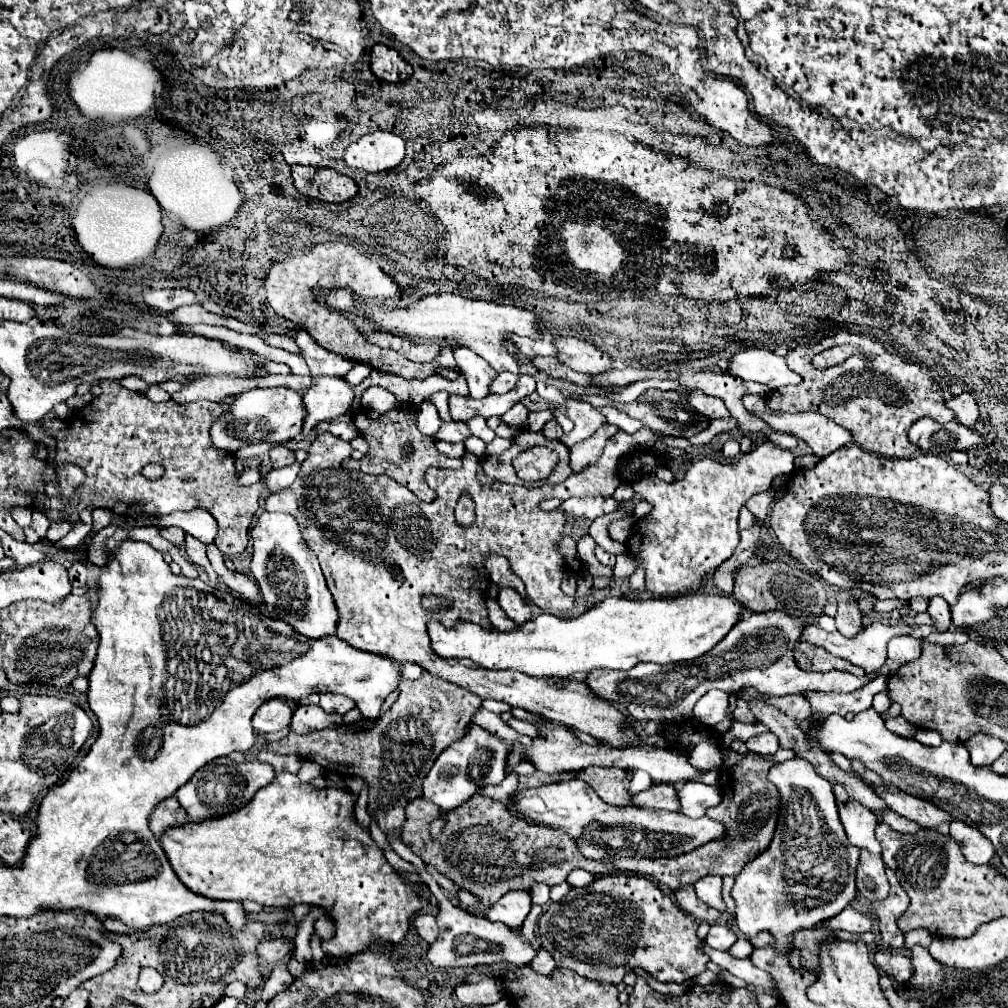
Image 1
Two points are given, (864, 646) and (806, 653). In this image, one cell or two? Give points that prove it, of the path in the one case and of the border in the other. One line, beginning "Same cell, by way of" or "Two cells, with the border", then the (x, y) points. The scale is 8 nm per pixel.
Two cells, with the border (800, 640), (805, 640), (814, 646), (825, 648), (835, 657), (849, 660), (853, 665), (864, 669), (865, 675)

